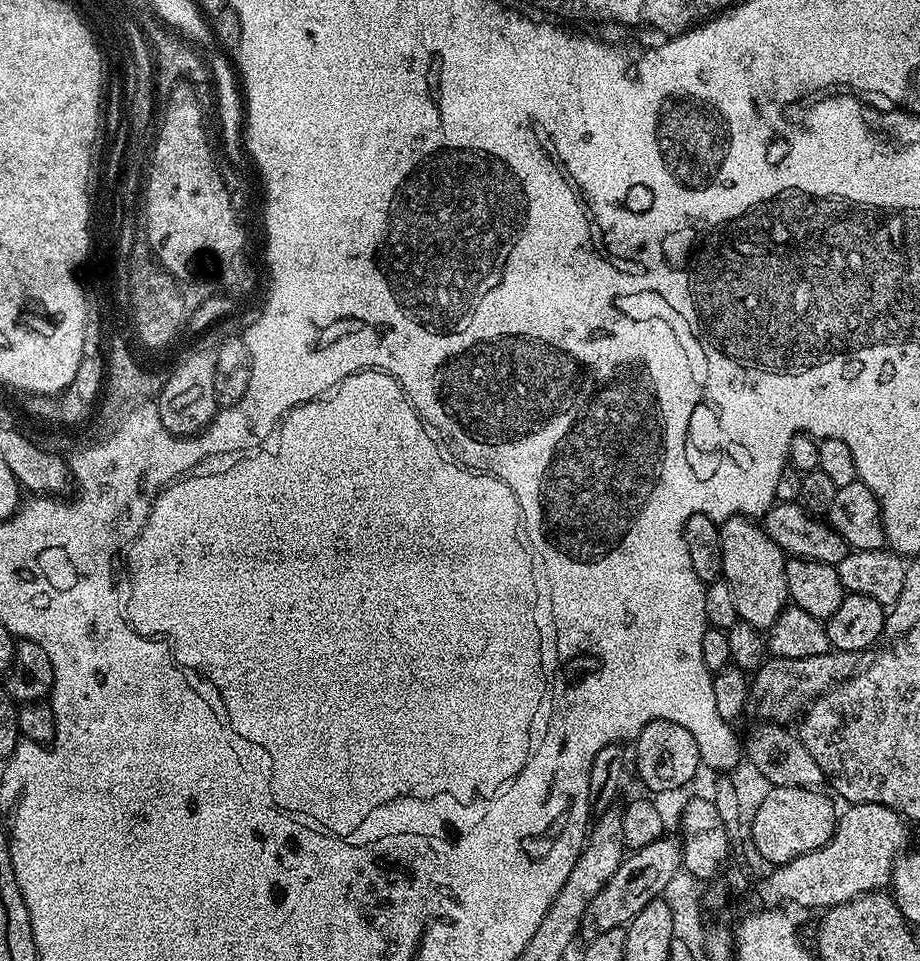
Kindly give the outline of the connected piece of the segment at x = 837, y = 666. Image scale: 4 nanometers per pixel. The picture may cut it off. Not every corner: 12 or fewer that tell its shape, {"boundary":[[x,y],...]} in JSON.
{"boundary":[[853,653],[765,659],[750,680],[761,721],[795,721],[856,675]]}

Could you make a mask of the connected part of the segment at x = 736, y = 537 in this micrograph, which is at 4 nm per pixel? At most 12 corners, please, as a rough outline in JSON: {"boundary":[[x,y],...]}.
{"boundary":[[755,519],[720,524],[737,617],[768,630],[789,603],[786,553]]}

